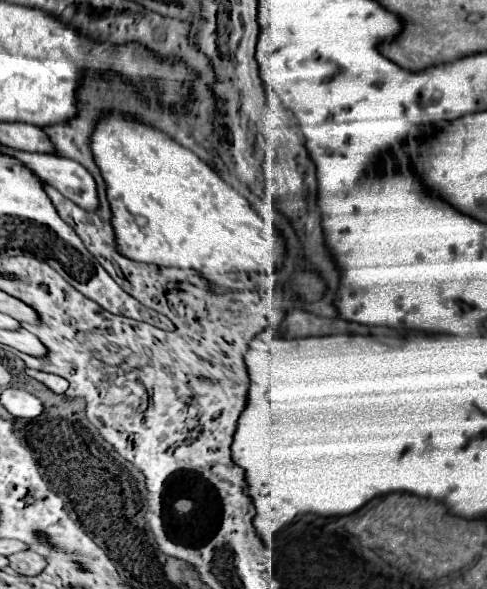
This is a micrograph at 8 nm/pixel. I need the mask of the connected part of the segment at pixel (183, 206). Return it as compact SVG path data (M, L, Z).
M115 113L99 121L91 137L91 151L107 183L117 247L125 257L163 267L215 273L271 273L283 265L287 255L285 237L267 225L251 203L225 183L207 163L203 163L193 151L177 145L165 133L123 119Z

